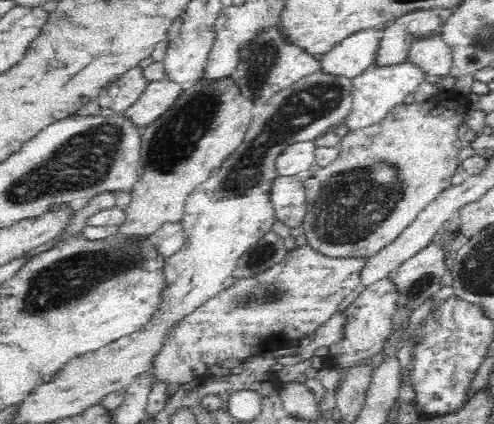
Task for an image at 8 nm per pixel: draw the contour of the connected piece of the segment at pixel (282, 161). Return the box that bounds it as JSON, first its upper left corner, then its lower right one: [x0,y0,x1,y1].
[276,141,315,175]

